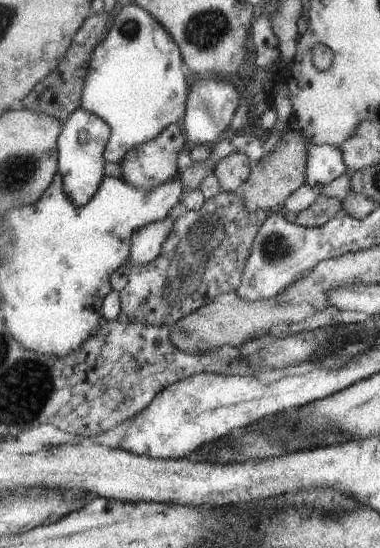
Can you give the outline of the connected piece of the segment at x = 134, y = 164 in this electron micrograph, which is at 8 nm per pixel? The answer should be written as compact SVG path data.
M169 125L160 135L142 145L138 145L138 147L134 147L134 149L130 149L122 157L120 163L122 172L120 177L122 181L134 185L136 189L144 189L144 191L158 189L162 183L166 183L166 181L170 181L174 177L179 177L177 167L178 155L189 148L189 146L181 125Z

